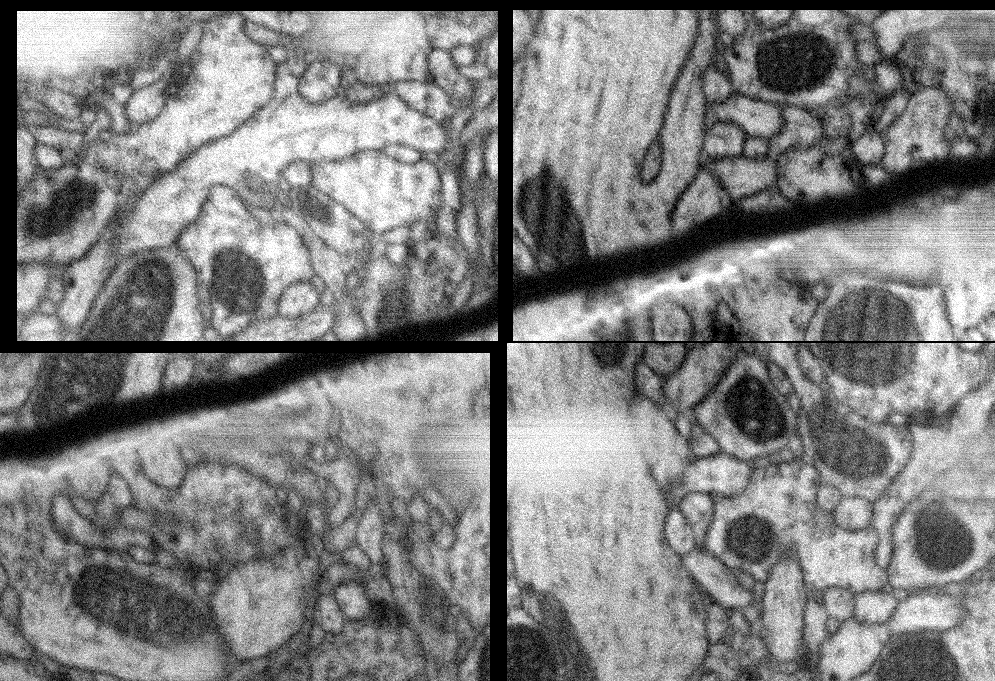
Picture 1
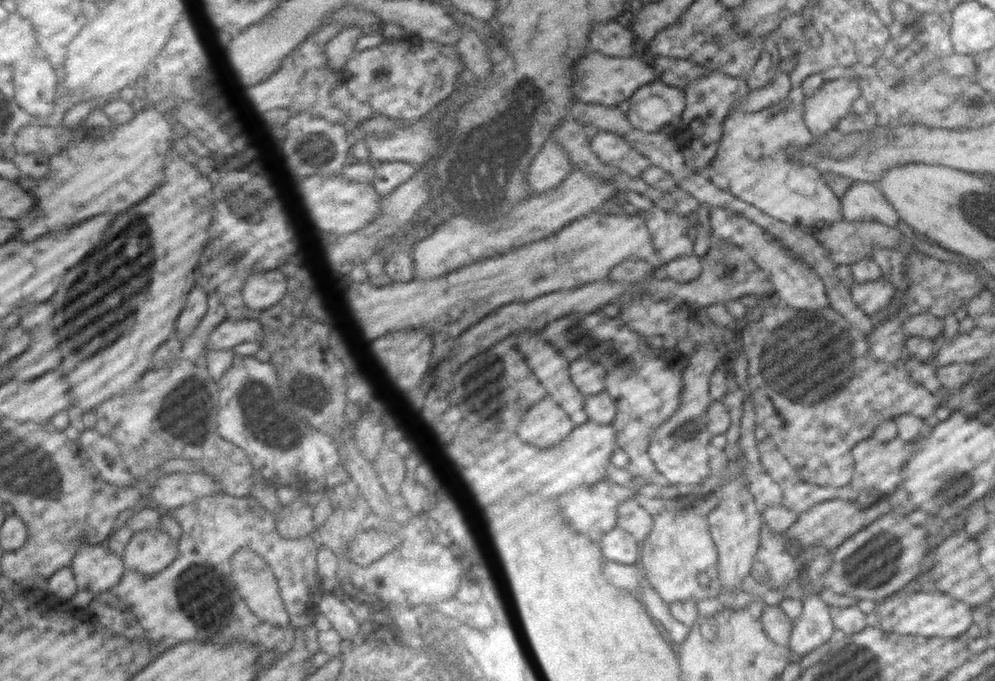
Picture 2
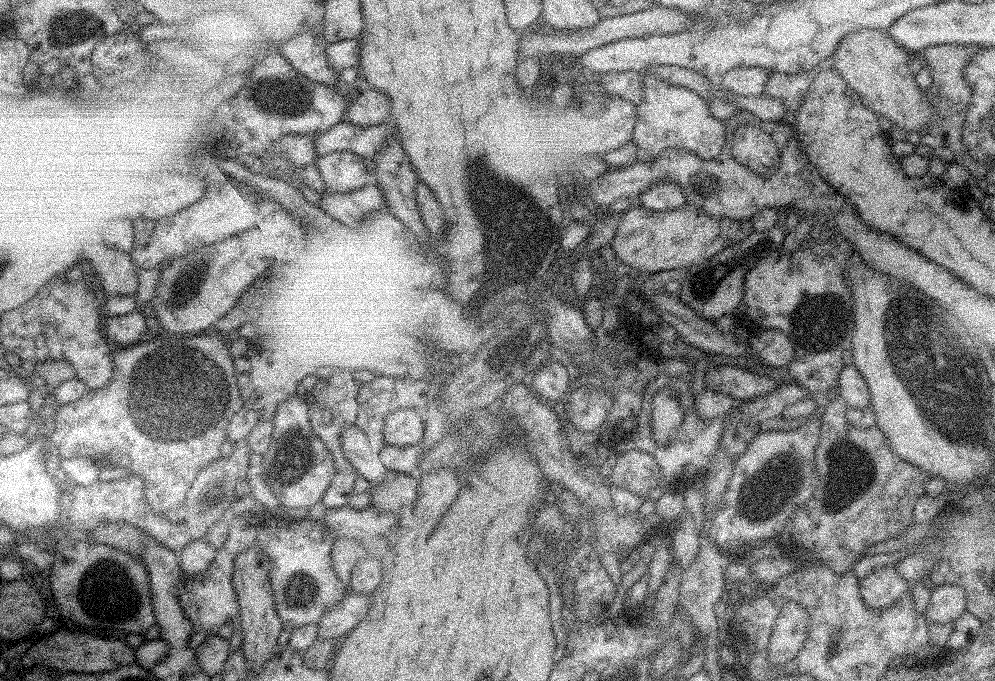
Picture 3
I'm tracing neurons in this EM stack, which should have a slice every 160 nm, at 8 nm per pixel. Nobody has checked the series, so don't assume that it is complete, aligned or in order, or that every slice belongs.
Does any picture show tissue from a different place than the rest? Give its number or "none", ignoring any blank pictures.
none

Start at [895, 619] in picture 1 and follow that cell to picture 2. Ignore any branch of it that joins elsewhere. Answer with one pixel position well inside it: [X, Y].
[933, 616]

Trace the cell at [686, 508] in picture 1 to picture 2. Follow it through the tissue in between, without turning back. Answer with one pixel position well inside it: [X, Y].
[633, 520]

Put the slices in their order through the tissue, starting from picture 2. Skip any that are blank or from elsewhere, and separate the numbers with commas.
2, 3, 1

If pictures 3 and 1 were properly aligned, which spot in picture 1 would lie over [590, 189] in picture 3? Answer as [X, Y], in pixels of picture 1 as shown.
[479, 148]

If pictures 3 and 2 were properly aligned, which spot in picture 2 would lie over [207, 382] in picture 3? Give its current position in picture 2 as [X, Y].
[775, 348]

